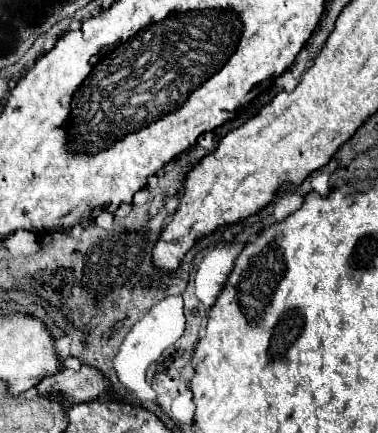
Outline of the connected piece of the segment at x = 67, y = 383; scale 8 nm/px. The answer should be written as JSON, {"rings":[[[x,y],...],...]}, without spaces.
{"rings":[[[81,365],[79,371],[61,369],[55,375],[45,377],[37,385],[37,391],[41,391],[41,393],[59,391],[71,403],[93,401],[97,397],[107,395],[109,389],[111,389],[109,379],[105,379],[105,375],[101,375],[101,371],[97,371],[95,367],[89,367],[89,365]]]}

